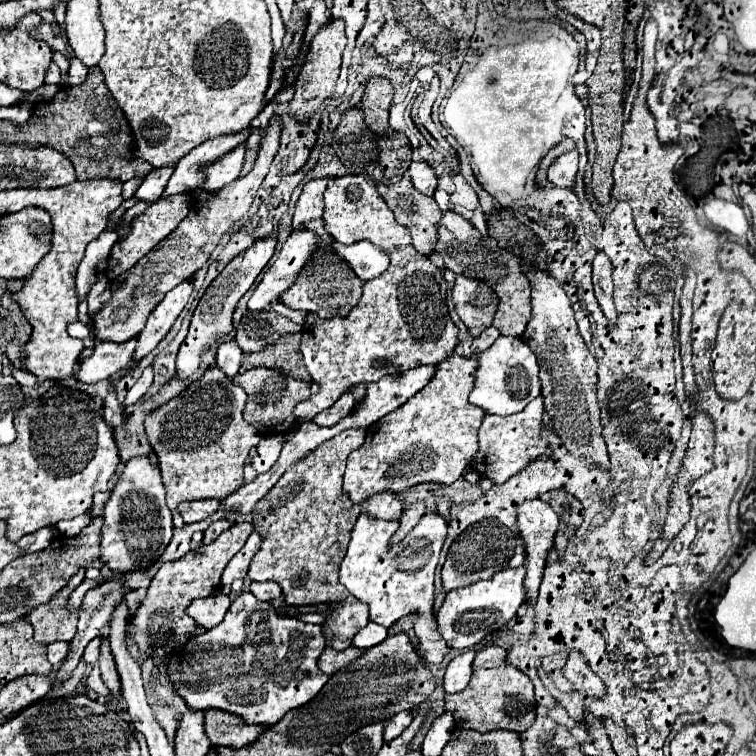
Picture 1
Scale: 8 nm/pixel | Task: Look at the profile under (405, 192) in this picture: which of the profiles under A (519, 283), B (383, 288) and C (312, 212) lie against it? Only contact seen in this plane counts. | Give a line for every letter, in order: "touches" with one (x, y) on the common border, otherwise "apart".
A: touches (437, 232)
B: touches (402, 225)
C: apart

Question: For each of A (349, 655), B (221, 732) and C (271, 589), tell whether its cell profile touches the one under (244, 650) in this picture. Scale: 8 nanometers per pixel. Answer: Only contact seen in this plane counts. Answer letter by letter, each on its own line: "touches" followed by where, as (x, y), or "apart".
A: touches (318, 664)
B: touches (238, 715)
C: touches (261, 600)

